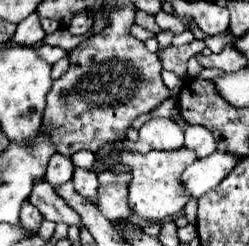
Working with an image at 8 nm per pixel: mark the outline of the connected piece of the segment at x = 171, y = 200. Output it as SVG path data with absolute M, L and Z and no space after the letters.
M181 148L177 152L119 152L119 164L127 166L133 174L129 182L129 202L133 214L137 214L143 220L149 222L163 222L167 218L179 216L185 208L185 204L191 200L189 194L181 186L181 172L197 160L195 152Z

